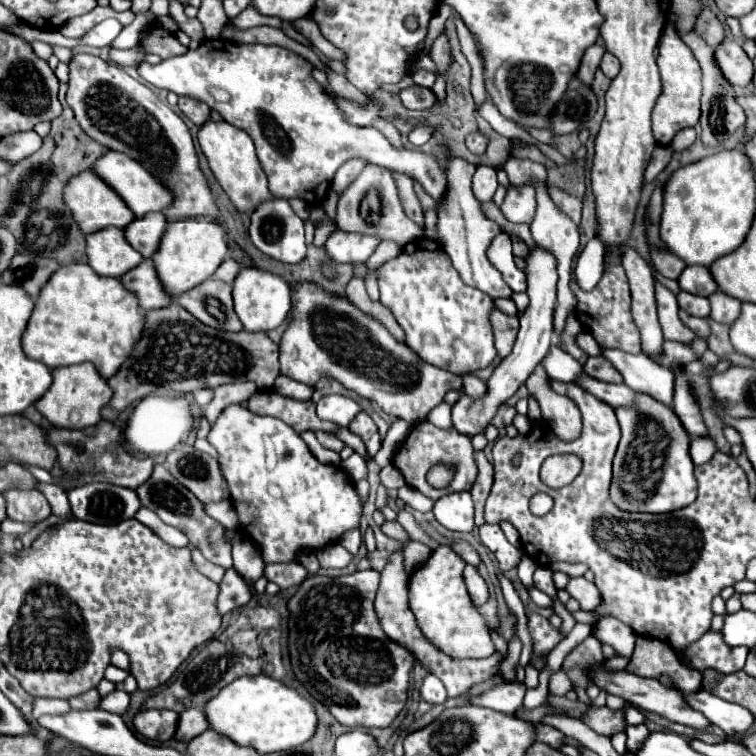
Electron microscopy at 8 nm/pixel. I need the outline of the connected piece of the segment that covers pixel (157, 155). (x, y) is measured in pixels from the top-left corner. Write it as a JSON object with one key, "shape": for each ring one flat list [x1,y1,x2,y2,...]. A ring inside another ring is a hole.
{"shape":[[75,55,71,61,67,105,73,109,79,127,99,145,111,151,121,151,141,163,163,187,173,195,173,201,163,215,167,221,181,221,189,217,209,217,221,223,221,211,199,169,197,151,183,119,161,103,157,95,129,77,121,67,111,65,93,55]]}

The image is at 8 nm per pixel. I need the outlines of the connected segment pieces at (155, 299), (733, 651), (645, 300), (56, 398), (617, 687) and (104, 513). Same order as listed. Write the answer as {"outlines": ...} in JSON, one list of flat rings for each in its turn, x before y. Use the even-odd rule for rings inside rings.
{"outlines":[[[143,259,135,269,125,273,119,281,123,283,123,287,129,293,135,293,135,297,139,301,139,309,143,309,143,311,169,305,169,301,171,301,171,297,163,291,161,283,157,279,151,259]],[[707,631,699,641,687,647,687,661,695,661,699,669,707,669,707,665,711,665,711,669,719,669,729,675,743,669,747,653,747,647,727,645,721,631]],[[623,247,621,261,631,285,631,313,641,333,641,351,649,357,661,357,665,339,657,319,653,273,645,259,631,247]],[[79,363,79,365,69,365,69,367,55,367,53,371,53,383,51,389,35,403,37,411,53,425,53,427,63,427,63,429,83,429,99,423,99,411,105,407,111,399,111,389,103,377,95,371,91,363],[77,411,81,419,77,423,71,421,71,413]],[[599,667,599,669,593,671,593,683,595,683,597,687,607,689,611,695,619,695,619,697,623,697,625,701,631,701,631,703,643,707,645,711,653,711,653,713,657,713,657,715,661,715,661,717,665,717,665,719,669,719,669,721,673,721,673,723,689,725,689,727,699,729,699,731,705,731,705,729,711,725,711,721,707,721,707,717,703,717,703,713,697,713,693,707,687,705,685,697,683,697,677,689,673,689,673,687,667,689,667,687,665,687,661,681,657,681,657,679,647,679,647,677,631,675,631,673,627,673,627,671,605,673,603,667]],[[109,483,79,485,67,491,67,495,71,511,77,519,103,525,131,519,141,507,141,501,133,489]]]}

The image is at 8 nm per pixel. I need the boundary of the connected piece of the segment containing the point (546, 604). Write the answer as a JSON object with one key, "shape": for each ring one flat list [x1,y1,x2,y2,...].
{"shape":[[533,587,533,589,529,589,529,595,531,595,531,599,535,601,535,605,537,607,543,607,543,609,549,609,551,607,551,597,549,595,545,595,543,591,539,591,537,587]]}

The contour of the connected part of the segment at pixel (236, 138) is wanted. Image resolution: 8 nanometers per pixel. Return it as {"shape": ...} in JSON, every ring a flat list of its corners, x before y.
{"shape":[[207,121,201,131,199,131,199,145,201,145,201,151,203,155,207,157,209,161,209,167,215,175,215,179,219,181,219,185,223,187,223,191,227,193,227,197,231,199,231,203,237,207,237,211,241,213,251,213,255,211,261,203,265,201,273,201,273,195,267,187,267,177,259,165,259,159,257,159,257,153,255,153,255,145,251,141,251,137,229,125,229,123,213,123,213,121]]}

